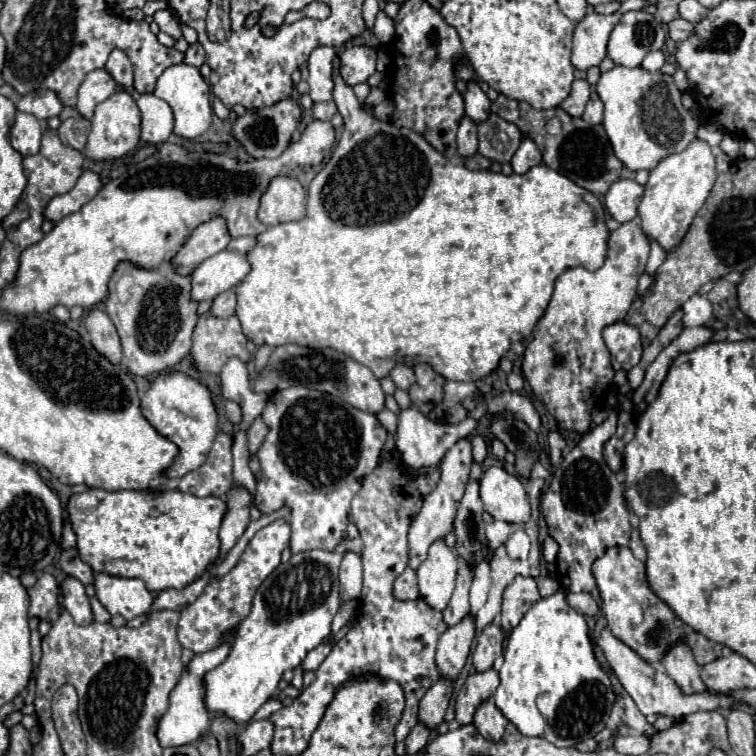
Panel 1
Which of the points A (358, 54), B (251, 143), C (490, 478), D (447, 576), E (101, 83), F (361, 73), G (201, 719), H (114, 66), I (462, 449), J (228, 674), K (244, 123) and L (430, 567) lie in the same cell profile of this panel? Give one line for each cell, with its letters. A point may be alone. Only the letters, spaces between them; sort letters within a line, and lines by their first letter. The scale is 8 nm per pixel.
A F
B K
C
D L
E
G
H
I
J

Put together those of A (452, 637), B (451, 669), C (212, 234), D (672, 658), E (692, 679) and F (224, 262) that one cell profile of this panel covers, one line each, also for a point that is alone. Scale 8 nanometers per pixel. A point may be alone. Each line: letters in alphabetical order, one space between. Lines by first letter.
A B
C
D E
F

